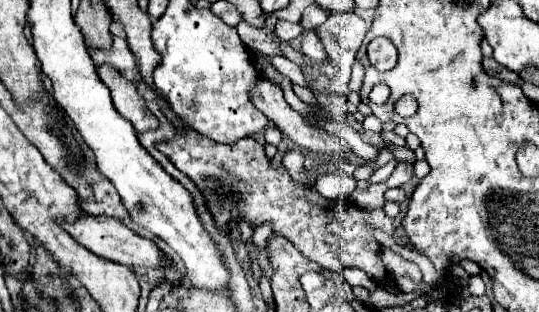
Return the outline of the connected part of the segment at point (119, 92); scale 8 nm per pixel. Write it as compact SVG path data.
M100 64L98 66L98 76L100 80L110 88L112 92L112 102L114 108L132 122L136 132L146 132L158 126L156 116L148 110L146 100L138 94L136 86L132 80L124 78L114 66L110 64Z

